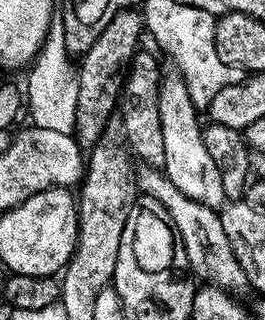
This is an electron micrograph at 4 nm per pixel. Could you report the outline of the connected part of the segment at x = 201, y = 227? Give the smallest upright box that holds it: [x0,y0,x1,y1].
[135,165,246,293]

